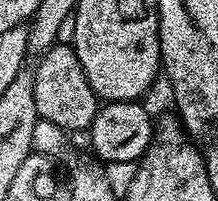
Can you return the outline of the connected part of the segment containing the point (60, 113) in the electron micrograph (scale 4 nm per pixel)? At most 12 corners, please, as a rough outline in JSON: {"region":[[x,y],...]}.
{"region":[[57,45],[34,67],[37,116],[87,132],[98,96],[76,50]]}

